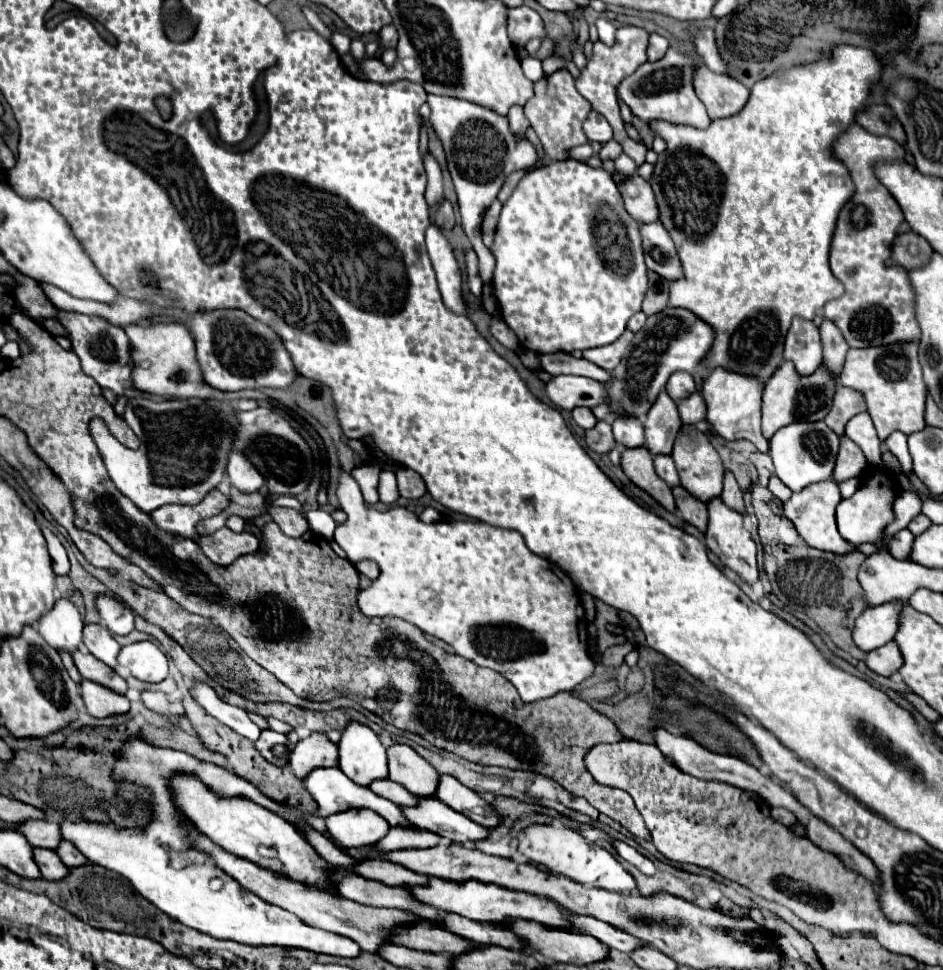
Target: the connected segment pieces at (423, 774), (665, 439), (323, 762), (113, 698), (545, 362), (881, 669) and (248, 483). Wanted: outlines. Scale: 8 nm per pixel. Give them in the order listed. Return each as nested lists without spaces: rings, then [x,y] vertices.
[[[392,744],[388,748],[388,776],[402,784],[414,796],[434,796],[438,772],[408,744]]]
[[[660,392],[652,408],[648,410],[644,430],[646,430],[646,448],[652,454],[670,454],[678,428],[682,426],[676,402],[668,398],[668,392]]]
[[[312,732],[298,740],[290,754],[290,768],[298,778],[318,766],[338,766],[338,746],[324,732]]]
[[[90,680],[80,682],[80,694],[84,700],[86,712],[94,718],[122,714],[122,712],[128,712],[128,708],[130,708],[130,702],[124,694],[108,690],[106,686],[100,686]]]
[[[556,352],[556,354],[544,354],[540,356],[542,360],[542,370],[546,370],[552,376],[558,374],[578,374],[578,376],[588,376],[594,380],[600,380],[604,384],[612,382],[612,372],[588,362],[586,358],[576,358],[572,354],[564,354],[564,352]]]
[[[894,640],[868,652],[868,656],[866,656],[866,666],[872,672],[878,672],[880,676],[892,676],[894,672],[900,670],[902,662],[904,662],[902,652]]]
[[[232,452],[228,458],[228,476],[232,486],[240,492],[256,492],[266,484],[266,478],[256,470],[256,466],[240,452]]]

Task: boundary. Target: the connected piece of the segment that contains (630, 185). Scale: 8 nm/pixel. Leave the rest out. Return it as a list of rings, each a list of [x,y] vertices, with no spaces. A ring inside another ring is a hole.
[[[634,174],[624,184],[620,184],[618,190],[620,190],[626,210],[628,210],[628,214],[632,214],[632,218],[636,218],[640,222],[660,222],[660,208],[656,204],[656,196],[654,196],[650,182],[646,182],[638,174]]]

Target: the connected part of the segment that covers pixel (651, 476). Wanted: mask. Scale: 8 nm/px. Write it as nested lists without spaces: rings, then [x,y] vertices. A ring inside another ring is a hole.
[[[640,446],[640,448],[624,448],[622,450],[622,470],[626,472],[626,476],[636,486],[640,486],[648,494],[652,494],[664,508],[668,508],[670,512],[676,510],[672,490],[656,474],[654,458],[652,458],[652,454],[644,446]]]

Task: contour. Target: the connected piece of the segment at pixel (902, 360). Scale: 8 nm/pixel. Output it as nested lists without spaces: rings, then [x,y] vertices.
[[[896,342],[890,346],[850,348],[846,354],[844,368],[840,372],[840,384],[848,388],[856,388],[864,394],[868,414],[872,416],[874,426],[878,430],[878,438],[882,442],[894,430],[912,434],[926,426],[924,422],[926,386],[918,362],[918,342]]]

